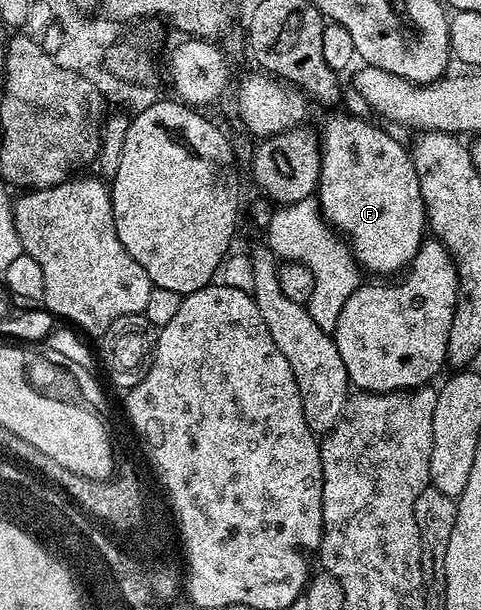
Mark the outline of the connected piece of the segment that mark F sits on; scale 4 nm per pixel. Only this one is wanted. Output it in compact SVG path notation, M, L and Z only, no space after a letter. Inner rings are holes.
M340 112L331 113L334 115L320 129L322 163L316 201L322 207L322 215L344 236L354 261L363 271L371 270L374 274L405 271L422 247L428 230L424 200L420 196L420 180L416 176L411 151L407 147L405 150L388 131L373 126L368 119L336 113Z

